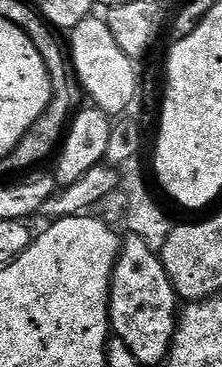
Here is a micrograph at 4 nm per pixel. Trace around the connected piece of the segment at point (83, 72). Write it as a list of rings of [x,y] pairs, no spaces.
[[[90,16],[73,28],[69,36],[71,36],[69,63],[75,73],[76,80],[79,81],[79,87],[85,93],[86,99],[94,107],[100,108],[102,112],[106,112],[112,118],[123,113],[125,106],[136,103],[138,96],[135,95],[139,92],[139,72],[135,69],[137,67],[136,61],[130,60],[125,54],[125,50],[121,50],[121,46],[118,46],[117,42],[114,41],[106,19]]]

